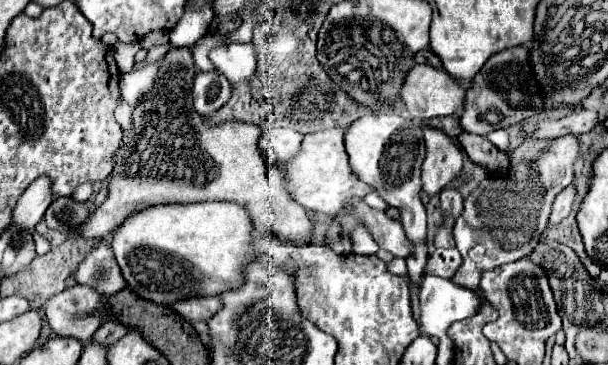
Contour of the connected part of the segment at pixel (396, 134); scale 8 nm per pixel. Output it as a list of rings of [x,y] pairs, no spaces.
[[[364,115],[356,119],[344,133],[346,153],[350,157],[350,167],[364,183],[374,187],[374,191],[392,207],[400,211],[400,223],[414,245],[414,253],[406,257],[408,277],[414,285],[420,285],[422,273],[428,261],[426,249],[426,209],[420,199],[422,181],[420,167],[424,161],[424,135],[422,127],[412,119],[400,115]]]

